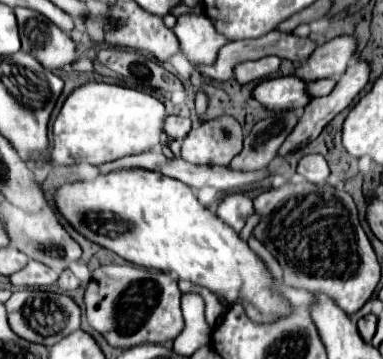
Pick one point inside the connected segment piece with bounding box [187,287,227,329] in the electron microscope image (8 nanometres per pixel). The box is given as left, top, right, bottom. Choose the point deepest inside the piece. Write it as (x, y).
(214, 310)

